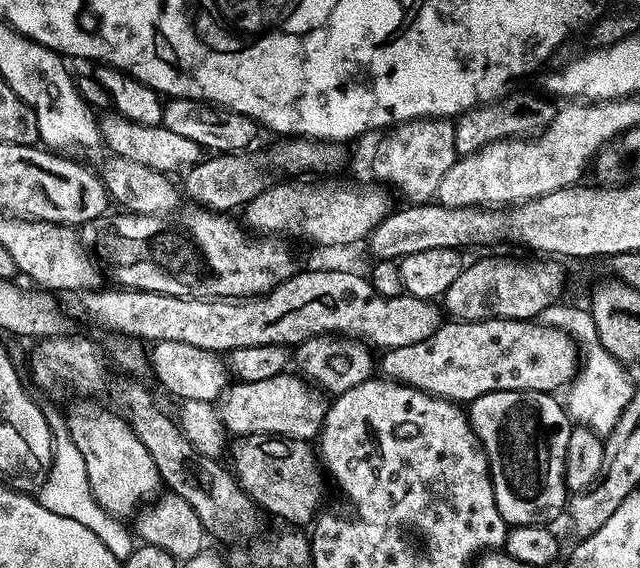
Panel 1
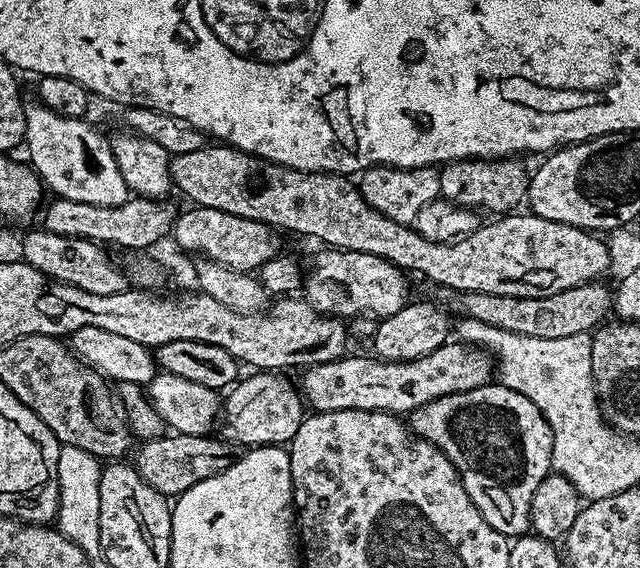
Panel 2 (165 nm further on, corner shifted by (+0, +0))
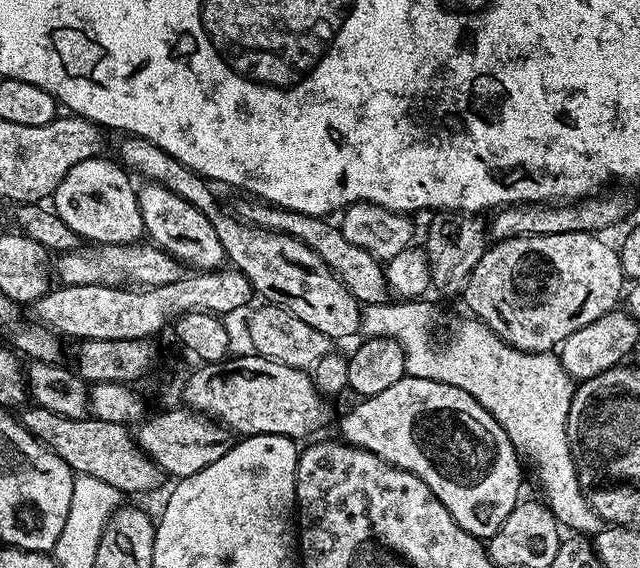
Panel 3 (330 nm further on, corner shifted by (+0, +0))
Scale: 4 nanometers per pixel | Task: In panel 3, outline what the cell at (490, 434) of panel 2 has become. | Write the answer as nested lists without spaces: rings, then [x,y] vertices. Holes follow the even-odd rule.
[[[406,374],[394,382],[394,386],[382,390],[382,394],[374,394],[356,403],[360,404],[354,405],[340,420],[339,435],[344,443],[364,448],[388,464],[422,478],[438,502],[450,510],[454,522],[458,522],[458,526],[462,526],[462,530],[472,536],[491,538],[500,529],[502,522],[510,518],[521,499],[522,456],[494,414],[486,410],[478,398],[466,394],[466,390],[458,390],[458,386]]]

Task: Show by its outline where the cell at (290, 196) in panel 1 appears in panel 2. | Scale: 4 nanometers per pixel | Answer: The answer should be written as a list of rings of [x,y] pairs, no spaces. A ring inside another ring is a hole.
[[[199,206],[189,207],[189,212],[181,211],[172,227],[171,239],[176,239],[180,248],[230,267],[235,271],[255,273],[266,262],[281,255],[281,237],[268,224],[254,222],[250,218],[238,218],[238,214],[226,214],[226,210],[210,210]]]

